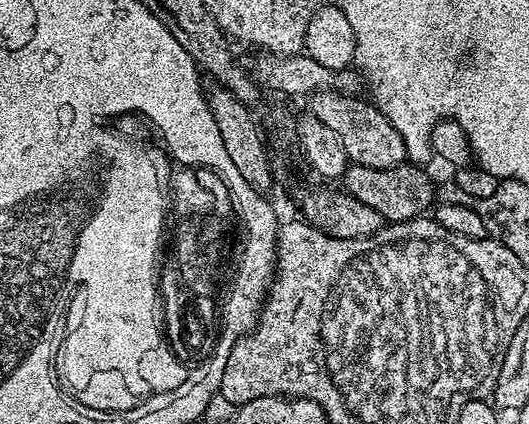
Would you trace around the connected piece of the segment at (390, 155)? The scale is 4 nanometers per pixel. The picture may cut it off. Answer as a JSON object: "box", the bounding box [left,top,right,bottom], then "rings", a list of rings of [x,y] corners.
{"box":[309,94,407,170],"rings":[[[314,94],[309,97],[309,115],[320,118],[328,130],[336,130],[336,134],[340,134],[351,164],[359,164],[361,168],[388,170],[407,163],[404,138],[400,138],[396,126],[392,126],[392,122],[388,122],[388,118],[384,118],[382,111],[374,107],[373,103],[365,99],[349,100],[346,96],[326,95],[330,94]]]}

